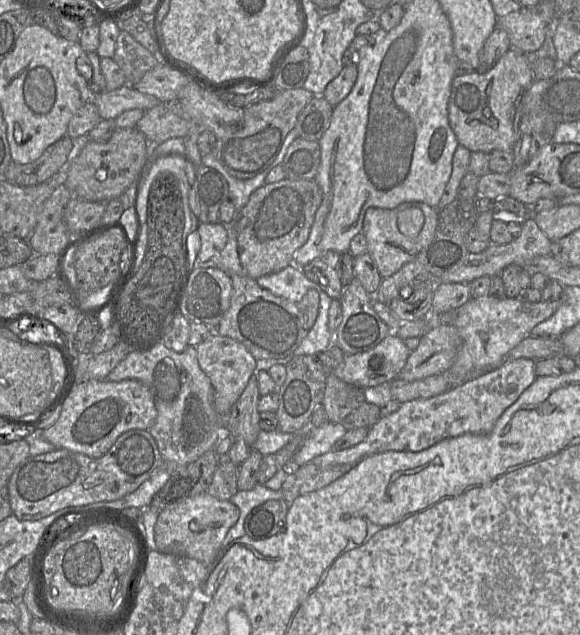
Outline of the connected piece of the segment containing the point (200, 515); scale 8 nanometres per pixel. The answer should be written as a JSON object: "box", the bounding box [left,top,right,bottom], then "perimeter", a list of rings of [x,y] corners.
{"box":[154,492,239,566],"perimeter":[[[207,492],[176,500],[158,514],[154,526],[156,548],[162,553],[192,558],[211,566],[239,514],[239,508],[230,500],[220,500]]]}

